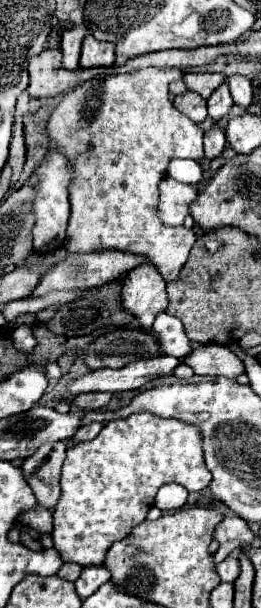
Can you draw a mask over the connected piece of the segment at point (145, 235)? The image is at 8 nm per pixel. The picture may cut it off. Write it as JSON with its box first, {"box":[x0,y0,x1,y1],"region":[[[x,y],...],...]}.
{"box":[47,67,203,281],"region":[[[145,67],[145,69],[137,69],[137,71],[131,71],[131,73],[119,73],[119,75],[99,75],[99,77],[93,77],[81,85],[77,85],[75,89],[71,89],[69,93],[63,95],[61,103],[55,107],[55,111],[51,113],[49,121],[47,121],[47,135],[53,143],[57,143],[57,151],[63,153],[69,161],[69,165],[73,167],[73,179],[69,183],[69,201],[71,201],[71,217],[69,217],[69,227],[67,227],[67,241],[65,241],[65,247],[69,253],[95,253],[95,251],[123,251],[123,253],[131,253],[131,255],[141,255],[145,259],[149,259],[157,269],[159,273],[163,275],[165,281],[173,281],[177,279],[181,267],[185,265],[187,261],[187,255],[193,247],[193,243],[197,241],[195,239],[195,233],[187,227],[165,227],[157,215],[157,201],[159,201],[159,191],[157,191],[157,185],[159,181],[165,177],[167,173],[167,165],[171,159],[175,157],[191,157],[195,161],[201,161],[203,159],[203,129],[191,121],[187,115],[179,113],[173,103],[169,101],[169,83],[171,81],[181,80],[183,73],[178,68],[160,68],[157,67]]]}

